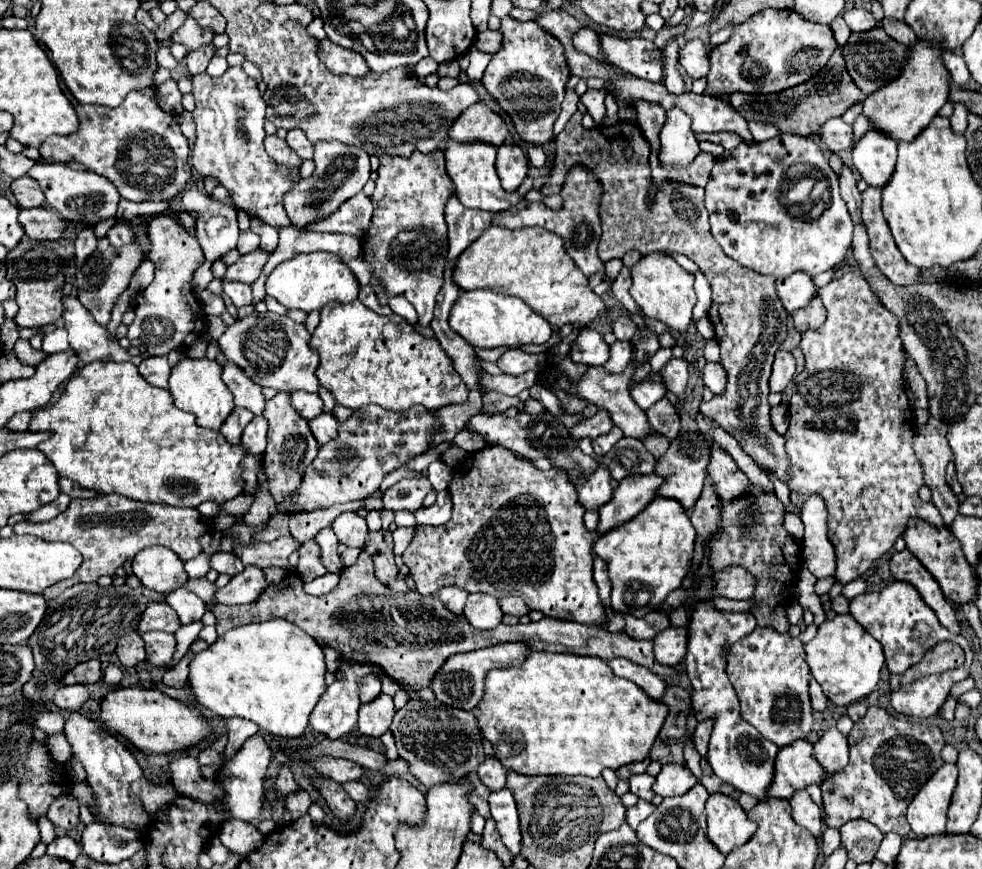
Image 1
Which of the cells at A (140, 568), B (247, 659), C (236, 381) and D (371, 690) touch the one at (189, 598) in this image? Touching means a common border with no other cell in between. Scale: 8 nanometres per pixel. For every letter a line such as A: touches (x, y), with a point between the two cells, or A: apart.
A: touches (174, 590)
B: apart
C: apart
D: apart

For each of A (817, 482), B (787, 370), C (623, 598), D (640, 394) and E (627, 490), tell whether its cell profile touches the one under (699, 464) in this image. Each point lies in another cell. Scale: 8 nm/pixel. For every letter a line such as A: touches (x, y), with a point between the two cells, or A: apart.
A: apart
B: apart
C: touches (674, 499)
D: apart
E: touches (661, 483)

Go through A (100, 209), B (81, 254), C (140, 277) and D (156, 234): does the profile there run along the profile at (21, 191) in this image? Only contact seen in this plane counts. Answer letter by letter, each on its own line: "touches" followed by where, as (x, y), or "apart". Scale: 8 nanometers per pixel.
A: touches (38, 186)
B: apart
C: apart
D: apart

